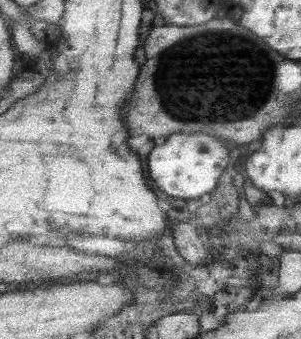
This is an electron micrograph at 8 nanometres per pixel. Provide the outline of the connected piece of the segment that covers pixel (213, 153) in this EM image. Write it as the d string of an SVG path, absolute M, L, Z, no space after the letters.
M173 135L171 139L163 140L157 143L149 154L149 168L151 177L165 191L169 193L168 197L172 200L183 199L201 199L207 193L212 194L219 185L223 171L231 163L231 149L225 145L225 140L211 135Z

